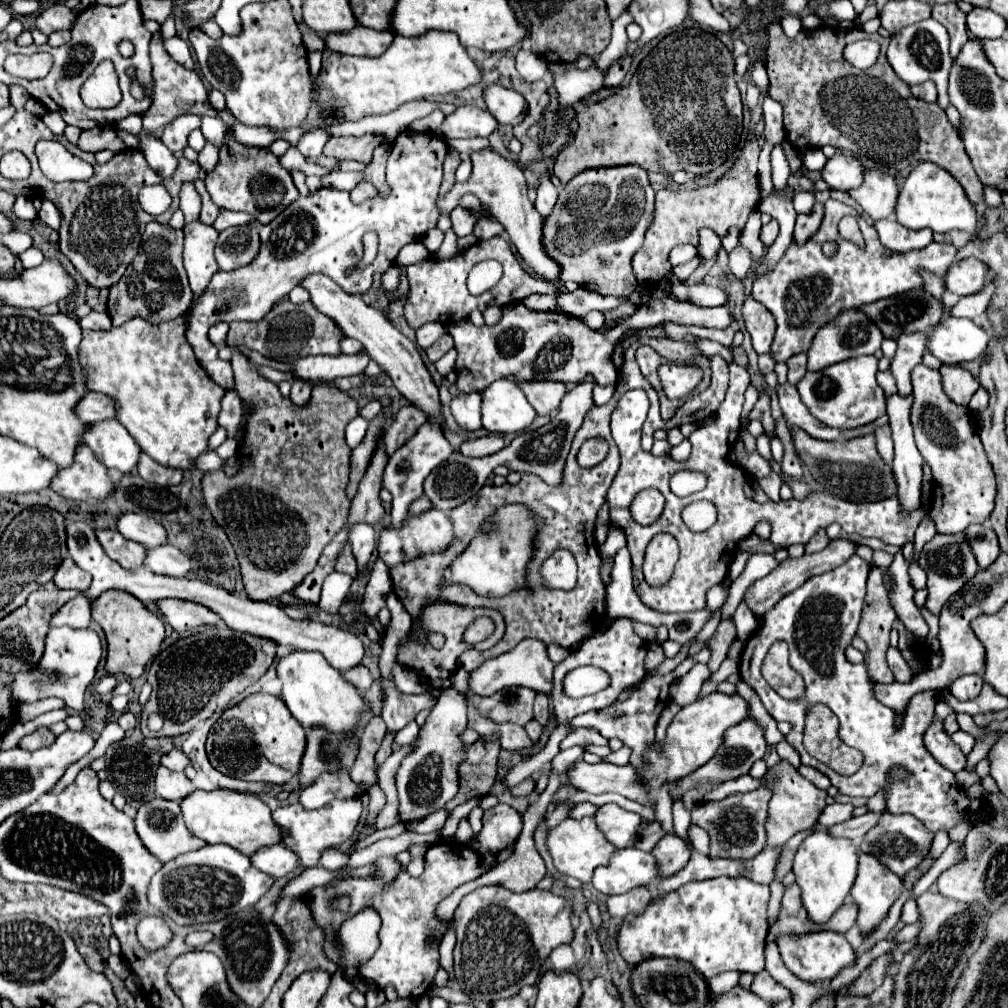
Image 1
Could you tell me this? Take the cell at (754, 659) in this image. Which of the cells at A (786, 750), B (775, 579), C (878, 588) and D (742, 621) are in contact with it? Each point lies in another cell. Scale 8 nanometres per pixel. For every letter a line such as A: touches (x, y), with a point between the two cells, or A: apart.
A: touches (794, 748)
B: touches (804, 583)
C: touches (869, 672)
D: touches (754, 631)

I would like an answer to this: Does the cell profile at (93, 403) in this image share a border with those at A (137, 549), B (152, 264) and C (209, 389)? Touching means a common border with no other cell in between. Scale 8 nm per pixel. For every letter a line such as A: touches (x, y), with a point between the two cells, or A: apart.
A: apart
B: apart
C: touches (110, 396)

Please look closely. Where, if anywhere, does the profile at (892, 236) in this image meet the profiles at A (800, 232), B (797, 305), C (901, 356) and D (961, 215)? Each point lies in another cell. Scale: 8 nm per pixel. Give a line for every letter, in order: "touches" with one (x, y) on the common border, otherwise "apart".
A: apart
B: touches (895, 251)
C: apart
D: touches (910, 227)

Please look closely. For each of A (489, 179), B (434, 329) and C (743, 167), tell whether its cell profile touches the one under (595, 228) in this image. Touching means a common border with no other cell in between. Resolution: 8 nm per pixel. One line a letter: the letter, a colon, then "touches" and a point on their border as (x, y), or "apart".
A: touches (544, 251)
B: apart
C: touches (643, 241)

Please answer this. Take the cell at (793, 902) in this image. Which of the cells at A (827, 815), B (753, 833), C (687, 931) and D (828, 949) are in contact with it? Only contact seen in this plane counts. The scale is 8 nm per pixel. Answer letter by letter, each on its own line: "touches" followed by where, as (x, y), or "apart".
A: apart
B: apart
C: touches (767, 934)
D: touches (798, 935)

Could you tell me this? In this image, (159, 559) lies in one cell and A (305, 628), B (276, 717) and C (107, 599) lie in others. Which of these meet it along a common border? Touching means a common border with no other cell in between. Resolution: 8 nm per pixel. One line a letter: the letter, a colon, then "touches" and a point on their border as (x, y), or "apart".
A: touches (163, 574)
B: apart
C: apart

